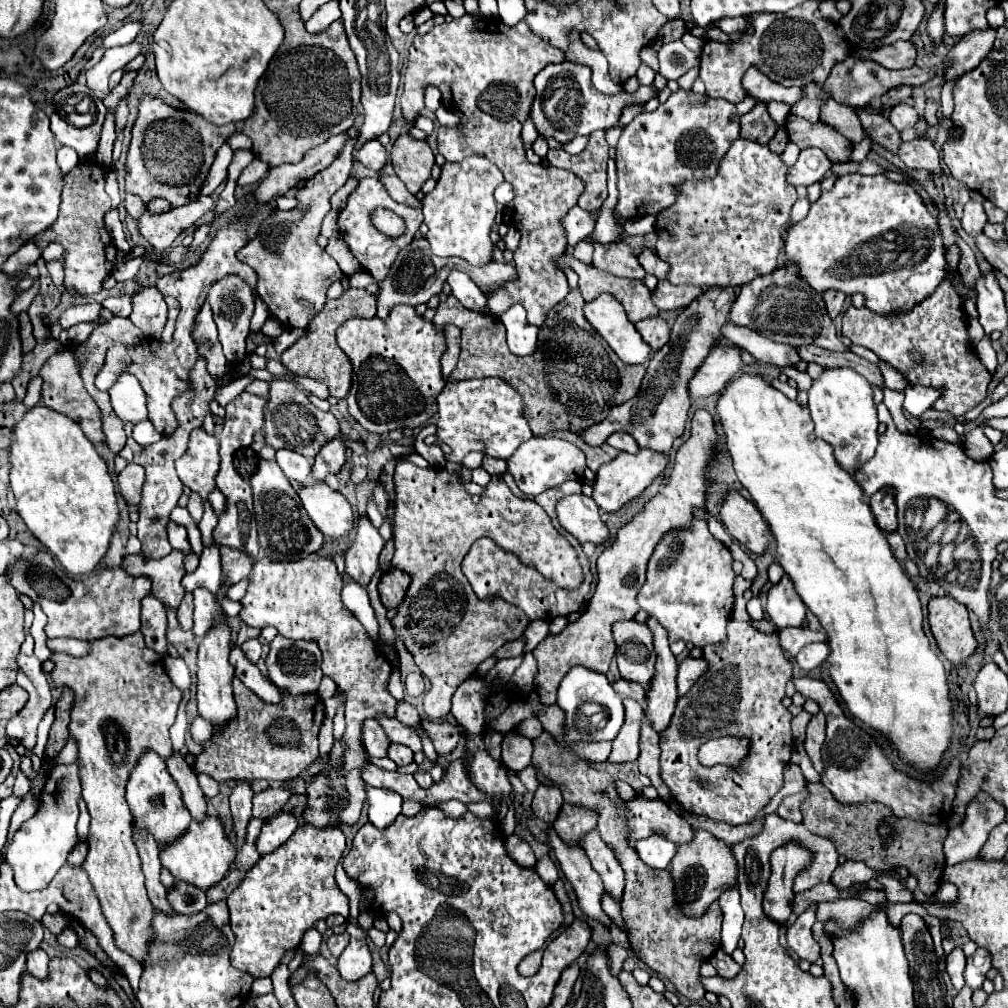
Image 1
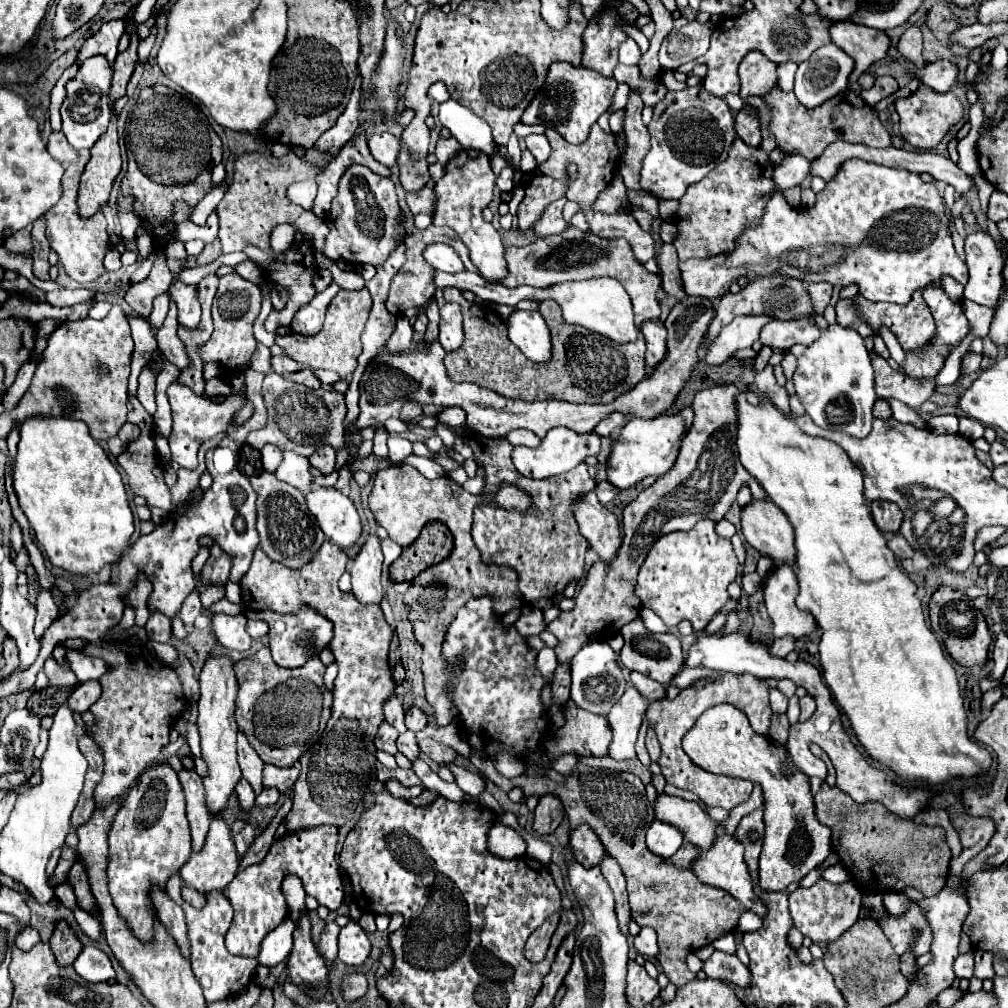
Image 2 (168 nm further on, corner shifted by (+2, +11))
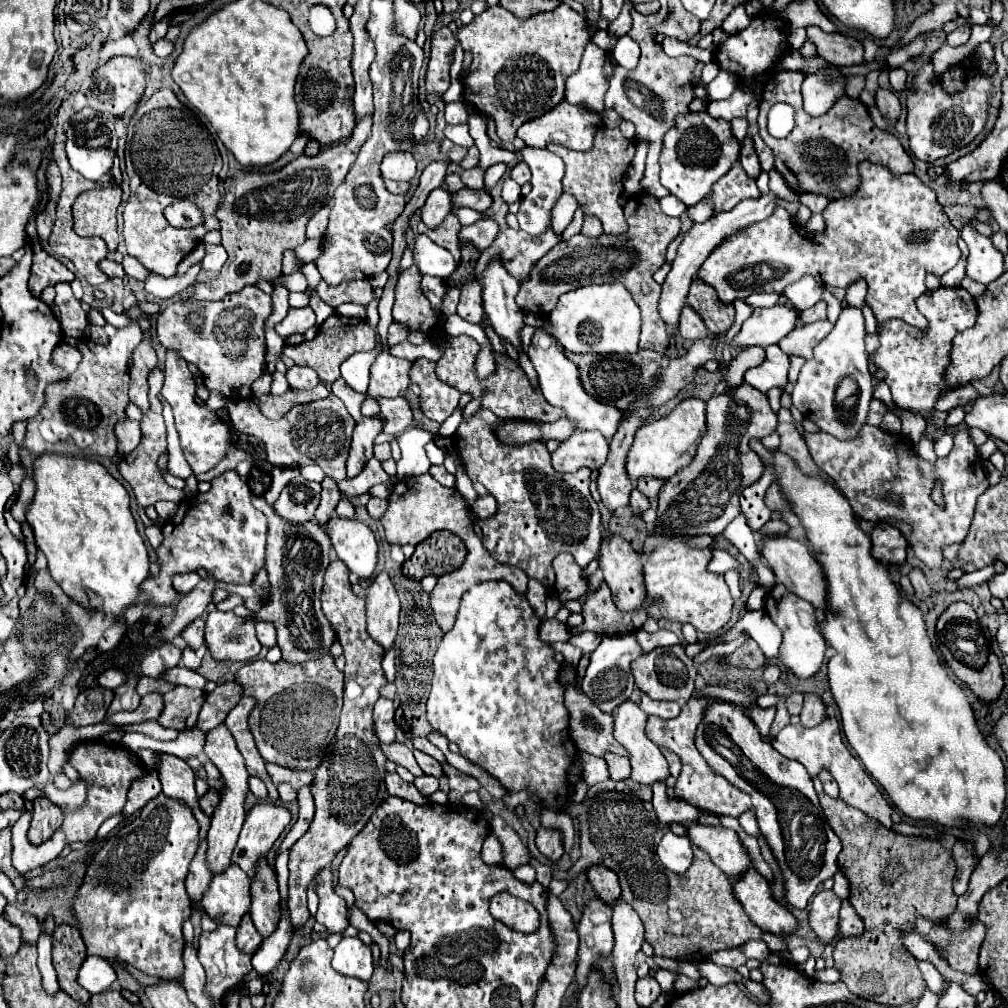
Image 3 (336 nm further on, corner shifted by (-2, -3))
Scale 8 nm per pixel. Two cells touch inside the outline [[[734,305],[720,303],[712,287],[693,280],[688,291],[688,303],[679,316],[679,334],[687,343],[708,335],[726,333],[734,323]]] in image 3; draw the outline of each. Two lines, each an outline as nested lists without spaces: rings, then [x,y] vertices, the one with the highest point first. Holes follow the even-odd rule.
[[[693,280],[688,291],[688,305],[696,310],[711,335],[726,333],[734,323],[734,305],[720,303],[716,291],[701,280]]]
[[[685,303],[685,306],[680,311],[678,327],[679,334],[687,343],[694,343],[695,340],[710,335],[702,318],[700,318],[696,310],[688,305],[688,303]]]

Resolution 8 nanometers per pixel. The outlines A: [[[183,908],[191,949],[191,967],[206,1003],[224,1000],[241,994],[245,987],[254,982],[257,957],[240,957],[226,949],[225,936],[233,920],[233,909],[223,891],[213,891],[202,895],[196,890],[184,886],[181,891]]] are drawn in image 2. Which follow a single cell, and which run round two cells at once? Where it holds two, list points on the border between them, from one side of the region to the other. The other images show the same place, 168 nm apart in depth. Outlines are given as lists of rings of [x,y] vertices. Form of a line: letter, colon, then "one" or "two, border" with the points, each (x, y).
A: two, border (205, 895), (206, 901), (199, 909), (184, 901)

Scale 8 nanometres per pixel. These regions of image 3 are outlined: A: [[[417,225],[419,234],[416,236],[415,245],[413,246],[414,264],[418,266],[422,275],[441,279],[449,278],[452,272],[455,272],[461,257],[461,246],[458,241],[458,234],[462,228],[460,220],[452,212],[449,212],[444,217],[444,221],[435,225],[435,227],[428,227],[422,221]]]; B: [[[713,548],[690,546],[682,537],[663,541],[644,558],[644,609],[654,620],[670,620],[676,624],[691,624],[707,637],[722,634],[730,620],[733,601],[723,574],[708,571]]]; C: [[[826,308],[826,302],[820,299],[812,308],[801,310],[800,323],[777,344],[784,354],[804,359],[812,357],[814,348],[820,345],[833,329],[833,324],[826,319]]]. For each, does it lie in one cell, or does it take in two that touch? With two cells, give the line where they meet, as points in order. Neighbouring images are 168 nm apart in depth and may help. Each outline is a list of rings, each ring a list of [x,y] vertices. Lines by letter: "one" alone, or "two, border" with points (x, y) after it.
A: two, border (419, 233), (425, 233), (438, 245), (447, 249), (456, 263)
B: one
C: two, border (826, 320), (812, 322), (799, 323)

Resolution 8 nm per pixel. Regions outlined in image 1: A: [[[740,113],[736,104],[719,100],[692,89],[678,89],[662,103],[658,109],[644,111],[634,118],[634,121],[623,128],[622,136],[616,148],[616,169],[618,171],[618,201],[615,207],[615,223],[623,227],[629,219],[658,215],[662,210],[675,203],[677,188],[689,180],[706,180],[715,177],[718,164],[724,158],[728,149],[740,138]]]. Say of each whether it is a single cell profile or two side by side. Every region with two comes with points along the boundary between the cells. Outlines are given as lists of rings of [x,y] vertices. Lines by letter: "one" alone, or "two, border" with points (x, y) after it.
A: one

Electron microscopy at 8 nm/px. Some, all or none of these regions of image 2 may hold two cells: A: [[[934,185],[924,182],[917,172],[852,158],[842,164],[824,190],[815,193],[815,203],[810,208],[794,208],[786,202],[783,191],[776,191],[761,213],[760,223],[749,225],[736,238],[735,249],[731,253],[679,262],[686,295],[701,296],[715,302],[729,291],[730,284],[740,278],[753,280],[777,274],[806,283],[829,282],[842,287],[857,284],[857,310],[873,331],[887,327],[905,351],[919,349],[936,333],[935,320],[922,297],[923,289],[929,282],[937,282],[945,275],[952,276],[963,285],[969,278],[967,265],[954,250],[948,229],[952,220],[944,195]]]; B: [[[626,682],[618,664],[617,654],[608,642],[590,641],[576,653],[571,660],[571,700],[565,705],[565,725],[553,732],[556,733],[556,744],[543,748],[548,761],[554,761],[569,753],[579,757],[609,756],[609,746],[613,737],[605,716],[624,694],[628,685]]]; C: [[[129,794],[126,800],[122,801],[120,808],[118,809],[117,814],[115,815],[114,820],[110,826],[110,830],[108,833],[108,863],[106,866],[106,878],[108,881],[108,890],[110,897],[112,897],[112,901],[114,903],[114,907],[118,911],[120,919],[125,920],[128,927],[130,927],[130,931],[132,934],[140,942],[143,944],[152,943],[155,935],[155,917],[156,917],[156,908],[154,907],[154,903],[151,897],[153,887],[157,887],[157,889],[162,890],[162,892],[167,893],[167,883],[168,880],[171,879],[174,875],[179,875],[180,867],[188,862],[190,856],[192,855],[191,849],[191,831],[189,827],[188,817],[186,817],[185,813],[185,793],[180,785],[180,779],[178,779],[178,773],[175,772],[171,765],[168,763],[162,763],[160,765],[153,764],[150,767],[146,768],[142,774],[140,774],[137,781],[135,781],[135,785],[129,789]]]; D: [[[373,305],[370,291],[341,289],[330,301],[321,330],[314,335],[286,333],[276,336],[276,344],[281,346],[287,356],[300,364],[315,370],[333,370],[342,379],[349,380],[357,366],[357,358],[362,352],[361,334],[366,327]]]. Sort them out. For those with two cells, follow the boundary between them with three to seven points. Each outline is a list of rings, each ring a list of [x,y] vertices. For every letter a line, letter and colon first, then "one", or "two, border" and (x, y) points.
A: two, border (922, 289), (917, 289), (905, 304), (872, 301), (859, 295)
B: two, border (571, 700), (581, 708), (589, 712), (598, 713), (604, 717)
C: one
D: one

